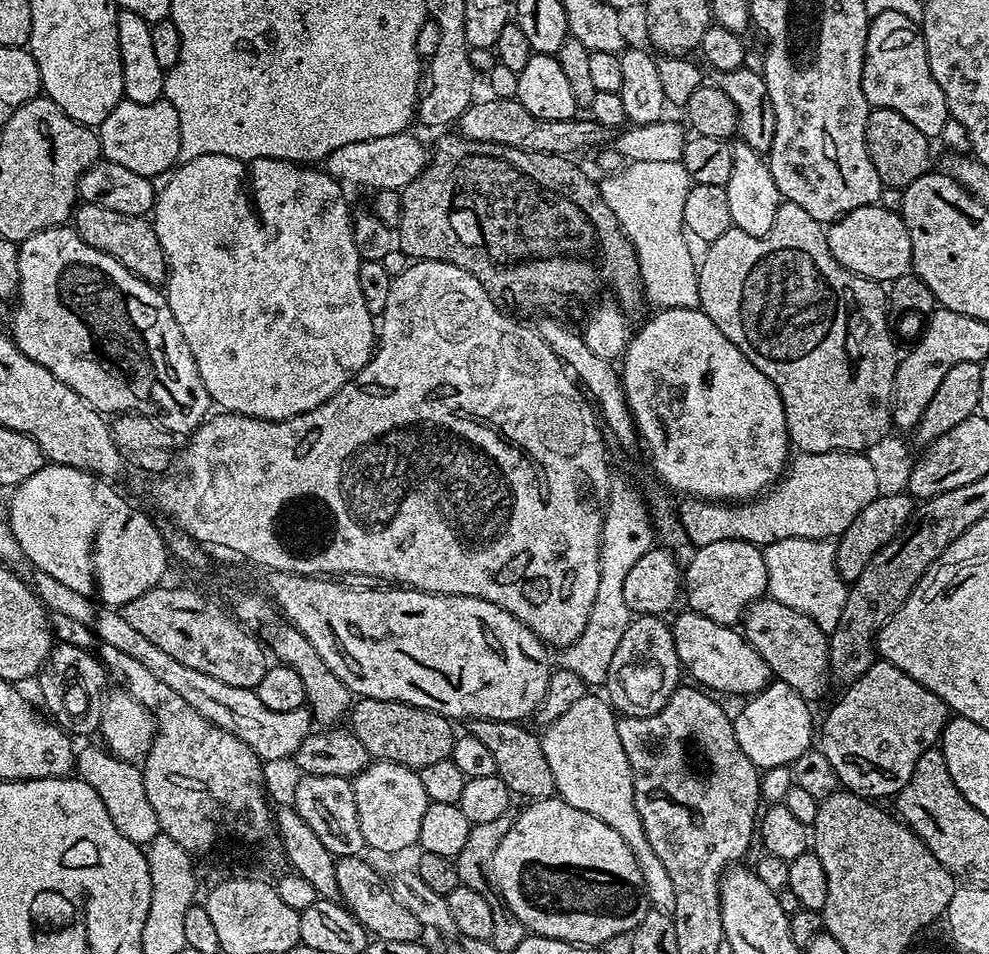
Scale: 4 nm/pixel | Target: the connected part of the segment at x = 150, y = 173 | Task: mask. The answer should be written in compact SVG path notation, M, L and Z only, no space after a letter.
M163 98L149 104L121 100L98 126L98 135L103 159L118 162L118 166L126 166L134 174L151 178L175 169L180 160L178 110Z

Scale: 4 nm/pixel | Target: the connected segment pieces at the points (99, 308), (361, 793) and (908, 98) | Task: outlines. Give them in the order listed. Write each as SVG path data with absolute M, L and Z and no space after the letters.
M72 226L43 228L41 232L30 234L30 238L19 241L18 247L20 250L18 254L18 290L14 300L16 309L12 312L10 335L12 341L18 346L18 350L26 354L26 358L38 362L38 366L46 366L46 370L50 370L50 374L54 374L58 382L66 382L70 390L74 390L74 393L80 395L90 407L95 408L101 414L142 412L145 416L153 417L155 423L169 434L177 434L176 432L191 434L199 424L204 423L210 412L208 391L198 374L194 354L190 354L190 346L186 346L182 338L182 329L178 327L178 322L174 322L174 314L168 305L168 297L157 285L147 284L145 280L138 278L130 270L126 270L122 262L110 258L110 254L94 246L86 246L86 242L82 242L82 238Z
M376 760L354 777L352 789L354 802L358 802L358 826L362 826L362 838L369 849L404 852L419 841L422 814L426 814L430 803L419 771L389 760Z
M877 12L871 17L864 51L862 90L872 108L889 108L902 114L906 122L918 126L929 138L939 137L942 126L950 119L946 94L942 94L942 86L938 86L934 74L930 74L923 31L917 21L905 14Z

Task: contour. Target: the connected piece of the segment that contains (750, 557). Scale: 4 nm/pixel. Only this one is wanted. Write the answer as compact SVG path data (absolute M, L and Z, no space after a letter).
M723 540L710 542L710 546L696 548L693 553L688 569L685 567L682 572L682 588L685 593L688 591L687 607L714 622L731 626L739 625L748 607L755 604L768 591L767 566L763 551L749 540Z

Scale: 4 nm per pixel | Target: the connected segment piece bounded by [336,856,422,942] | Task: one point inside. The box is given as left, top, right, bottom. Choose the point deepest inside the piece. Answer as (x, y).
(366, 894)

